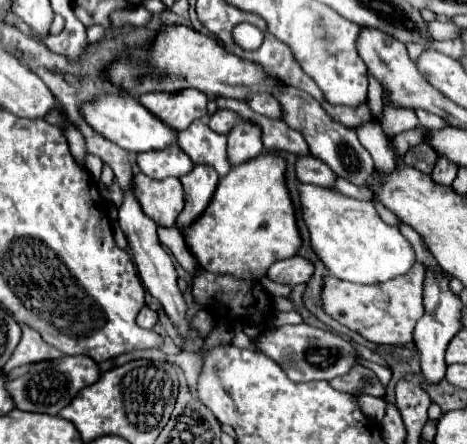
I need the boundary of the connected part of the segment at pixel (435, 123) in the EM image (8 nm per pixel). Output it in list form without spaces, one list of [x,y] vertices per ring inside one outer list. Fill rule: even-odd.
[[[414,109],[418,119],[419,126],[423,126],[433,130],[439,130],[440,128],[444,128],[444,126],[450,126],[446,120],[436,116],[435,114],[428,113],[422,109]]]

